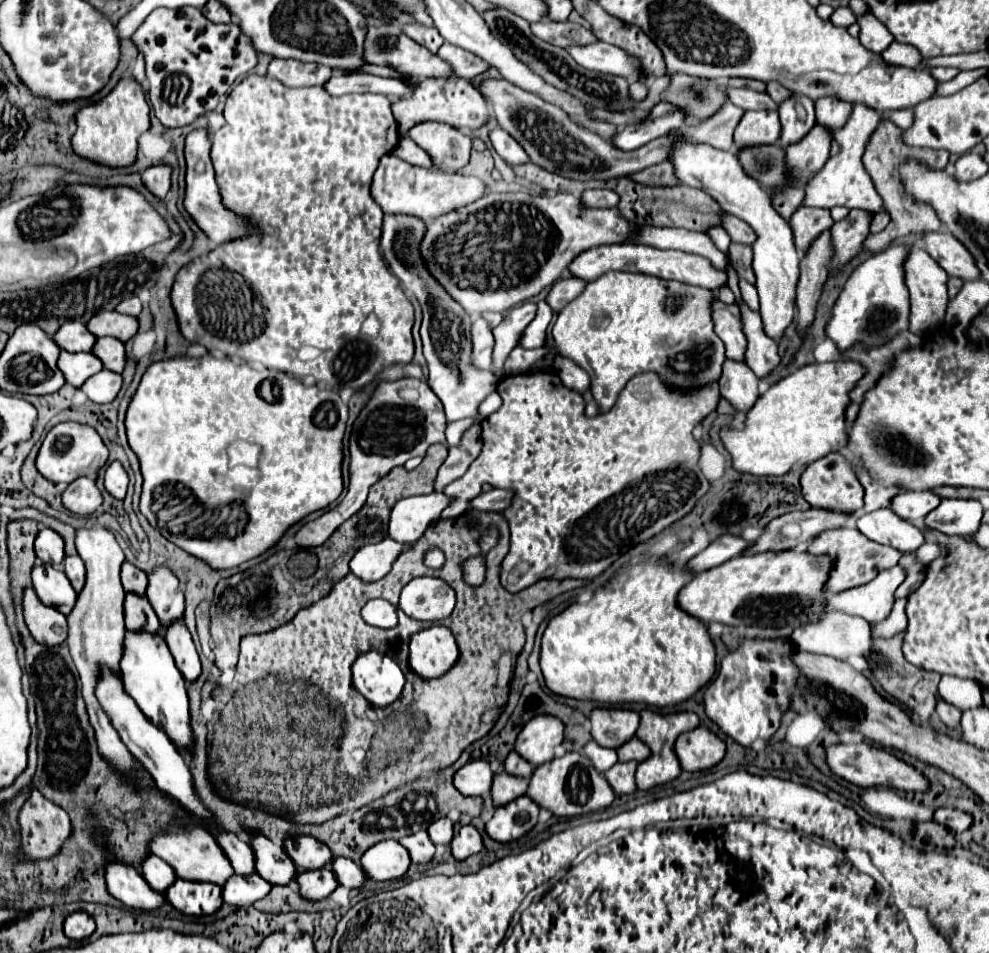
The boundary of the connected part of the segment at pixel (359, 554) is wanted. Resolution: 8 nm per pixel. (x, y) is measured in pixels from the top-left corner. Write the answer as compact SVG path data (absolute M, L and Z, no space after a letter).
M384 539L376 545L358 549L350 561L350 571L364 581L378 581L392 569L392 561L404 549L408 549L408 547L400 545L392 539Z

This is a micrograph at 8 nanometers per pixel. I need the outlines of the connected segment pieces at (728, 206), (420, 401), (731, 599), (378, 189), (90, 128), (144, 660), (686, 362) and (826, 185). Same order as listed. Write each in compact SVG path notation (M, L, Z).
M676 137L676 149L672 151L672 163L676 167L678 179L694 189L706 191L714 197L726 213L736 215L738 219L746 221L758 235L754 249L754 273L756 273L756 289L760 295L760 315L764 333L774 341L784 337L784 331L790 327L794 319L794 301L796 301L796 283L800 277L800 255L796 245L792 243L792 231L788 221L784 221L772 203L768 201L768 193L752 181L736 161L732 151L712 149L710 145L688 145L682 137Z
M398 379L394 383L380 381L370 397L370 401L364 405L360 415L356 417L350 433L350 481L348 481L348 493L340 501L338 507L326 511L322 517L304 523L298 533L294 535L298 547L318 547L328 541L328 537L336 531L338 525L342 525L348 517L352 517L366 501L368 489L380 481L392 467L406 463L410 457L424 457L428 445L432 443L444 443L446 429L446 417L440 399L434 395L430 385L420 379Z
M758 553L758 555L738 555L718 567L712 567L704 573L696 573L690 583L686 583L678 593L678 607L688 615L700 619L704 625L708 623L724 623L730 627L792 627L816 619L824 611L824 581L828 581L830 561L828 557L816 557L810 553Z
M384 155L374 173L372 197L382 207L384 213L408 213L422 221L434 221L436 217L450 213L462 205L474 203L488 193L488 187L478 177L464 177L458 173L448 173L440 169L422 169L400 161L396 155Z
M124 77L108 97L96 105L80 109L76 115L76 125L78 129L72 137L76 155L104 167L130 167L136 163L138 137L150 129L150 105L142 87L130 77Z
M128 633L124 641L124 657L120 661L124 689L136 701L140 711L152 721L156 727L164 729L168 739L176 745L176 749L184 755L194 755L194 731L190 727L190 707L186 695L186 681L180 677L172 655L168 653L166 641L156 635L148 637L148 633Z
M608 271L600 279L588 283L584 291L558 313L552 333L560 353L576 361L584 371L588 371L592 395L598 401L600 411L608 411L616 403L618 393L624 389L626 381L638 373L656 371L668 385L680 389L694 389L720 377L726 355L724 343L714 333L714 299L716 297L712 291L692 287L680 281L664 281L660 277L644 273Z
M854 105L848 121L844 127L834 131L834 139L840 145L840 153L830 157L828 163L820 173L814 175L814 179L806 185L806 197L802 201L804 207L822 207L822 209L832 209L836 205L844 205L848 209L864 209L870 213L882 211L882 197L872 185L872 179L868 177L864 165L862 165L862 153L864 145L868 143L868 137L872 129L876 129L880 121L880 115L874 109L868 109L866 105Z

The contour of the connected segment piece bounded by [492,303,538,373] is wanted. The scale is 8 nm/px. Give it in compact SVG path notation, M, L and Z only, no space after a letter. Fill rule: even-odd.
M522 303L514 307L506 319L494 329L496 333L496 347L494 347L494 363L492 371L500 373L504 371L504 359L508 357L510 351L520 343L524 329L530 325L530 321L536 317L536 303Z

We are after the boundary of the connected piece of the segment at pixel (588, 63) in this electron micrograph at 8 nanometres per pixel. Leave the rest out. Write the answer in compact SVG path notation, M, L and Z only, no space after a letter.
M598 41L598 43L582 45L582 47L572 45L572 47L566 47L566 51L576 59L578 65L582 65L586 69L642 81L642 71L640 71L638 59L630 57L622 49L616 49L614 45Z

